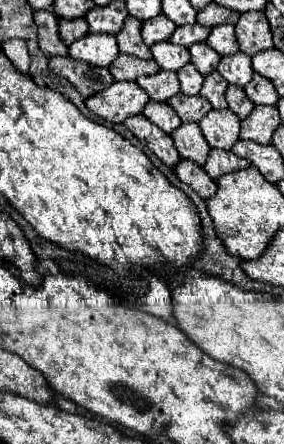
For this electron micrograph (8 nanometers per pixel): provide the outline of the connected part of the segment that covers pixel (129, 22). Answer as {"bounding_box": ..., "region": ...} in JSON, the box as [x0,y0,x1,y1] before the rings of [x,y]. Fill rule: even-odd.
{"bounding_box":[116,16,152,60],"region":[[[128,16],[126,22],[124,22],[124,28],[118,32],[116,40],[118,40],[118,48],[120,52],[124,54],[132,54],[132,56],[138,56],[142,60],[150,60],[152,54],[150,54],[150,48],[142,42],[142,36],[140,36],[140,26],[142,22],[134,16]]]}

